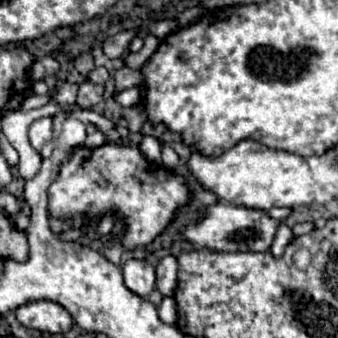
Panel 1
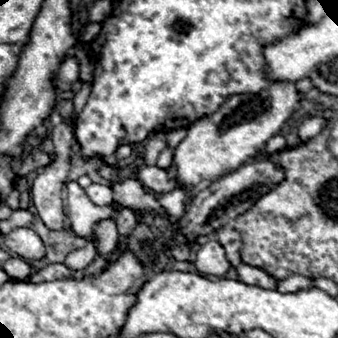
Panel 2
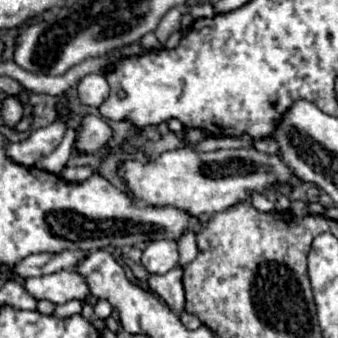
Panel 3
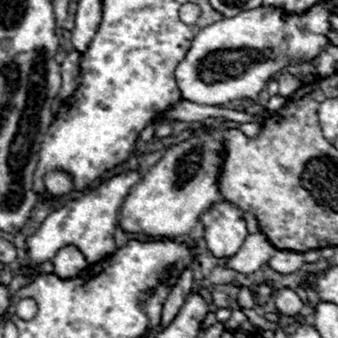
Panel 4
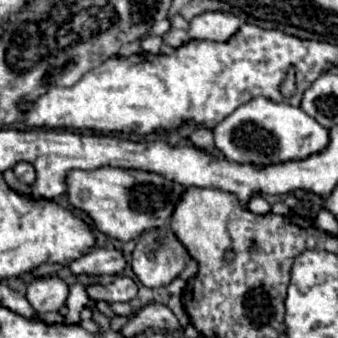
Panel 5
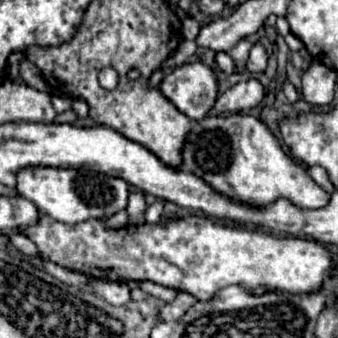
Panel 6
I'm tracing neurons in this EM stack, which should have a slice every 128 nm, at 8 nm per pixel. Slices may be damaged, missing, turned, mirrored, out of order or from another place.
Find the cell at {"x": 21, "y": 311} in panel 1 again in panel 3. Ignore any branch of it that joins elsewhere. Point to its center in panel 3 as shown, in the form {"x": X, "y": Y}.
{"x": 62, "y": 286}

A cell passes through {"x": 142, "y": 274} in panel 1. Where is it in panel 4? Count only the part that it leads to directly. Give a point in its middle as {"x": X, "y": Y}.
{"x": 224, "y": 227}

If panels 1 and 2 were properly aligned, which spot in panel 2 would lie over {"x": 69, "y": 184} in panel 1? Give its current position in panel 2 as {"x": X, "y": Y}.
{"x": 101, "y": 234}

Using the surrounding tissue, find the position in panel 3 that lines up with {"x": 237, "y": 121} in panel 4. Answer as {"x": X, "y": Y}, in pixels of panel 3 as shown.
{"x": 255, "y": 182}

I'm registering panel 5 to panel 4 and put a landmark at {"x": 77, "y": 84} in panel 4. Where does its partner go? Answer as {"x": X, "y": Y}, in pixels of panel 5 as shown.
{"x": 157, "y": 57}

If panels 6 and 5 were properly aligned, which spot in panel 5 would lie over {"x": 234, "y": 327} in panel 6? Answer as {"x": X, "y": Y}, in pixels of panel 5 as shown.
{"x": 74, "y": 29}

